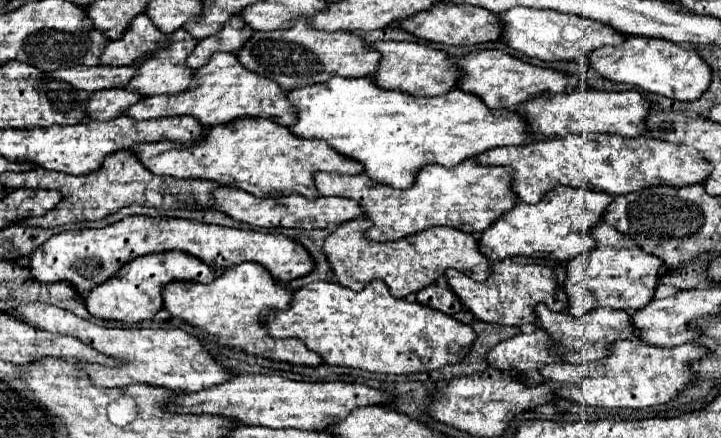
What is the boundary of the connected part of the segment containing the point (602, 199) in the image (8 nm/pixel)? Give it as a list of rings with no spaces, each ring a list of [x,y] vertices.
[[[558,186],[550,190],[548,196],[544,196],[544,200],[540,200],[538,204],[526,204],[520,200],[512,210],[504,212],[500,220],[496,220],[496,224],[492,224],[480,234],[480,252],[492,262],[510,256],[532,254],[544,254],[550,260],[566,262],[594,248],[590,228],[600,222],[606,204],[610,204],[612,200],[614,196],[608,196],[604,192],[592,192],[572,186]]]

